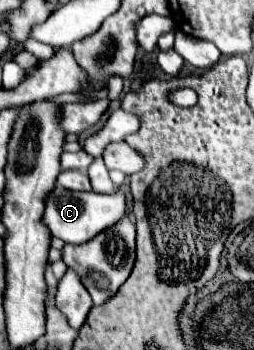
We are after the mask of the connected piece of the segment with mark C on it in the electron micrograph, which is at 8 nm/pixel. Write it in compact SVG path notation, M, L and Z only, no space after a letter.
M57 185L55 191L47 199L43 221L45 225L49 225L53 237L63 239L65 243L79 245L97 237L101 231L117 225L125 215L127 215L127 197L119 189L107 195L107 193L95 193L95 191L77 193L77 191L69 191Z

